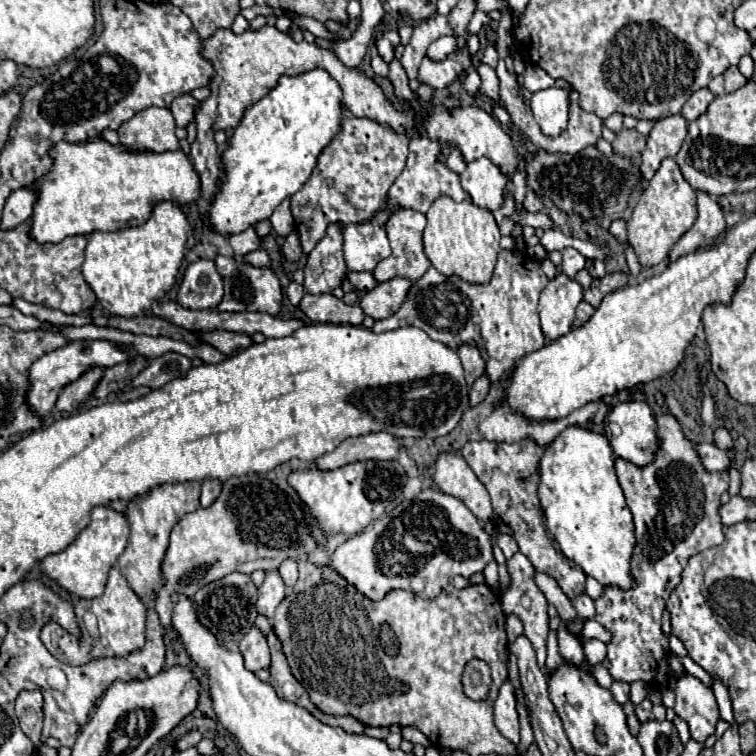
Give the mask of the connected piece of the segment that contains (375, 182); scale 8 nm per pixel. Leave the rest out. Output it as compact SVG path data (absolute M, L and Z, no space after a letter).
M342 118L338 134L318 156L318 164L304 186L290 198L294 226L308 256L328 230L328 224L362 224L386 208L388 188L404 170L408 138L370 118Z

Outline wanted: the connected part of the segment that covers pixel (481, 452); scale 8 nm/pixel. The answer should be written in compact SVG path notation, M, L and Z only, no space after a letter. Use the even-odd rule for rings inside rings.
M518 440L518 442L466 442L460 450L462 458L470 464L478 480L484 484L492 498L494 516L492 522L496 530L500 532L500 522L506 522L506 526L512 530L512 538L518 542L520 552L532 562L532 566L540 572L550 574L558 586L564 590L568 598L574 598L584 592L584 572L572 564L556 546L552 536L546 532L544 520L542 520L542 508L538 502L538 460L544 454L544 448L540 448L534 440Z

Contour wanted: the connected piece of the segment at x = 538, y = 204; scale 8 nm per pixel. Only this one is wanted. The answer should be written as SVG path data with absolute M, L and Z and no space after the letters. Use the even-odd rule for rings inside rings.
M532 190L526 192L526 198L524 198L524 208L528 212L542 212L544 210L544 204L542 204L542 198L536 196Z

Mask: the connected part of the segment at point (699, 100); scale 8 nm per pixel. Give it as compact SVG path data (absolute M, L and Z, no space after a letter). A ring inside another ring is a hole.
M700 88L700 90L694 92L694 94L688 98L688 102L684 104L682 116L684 116L688 122L696 120L696 116L702 116L702 114L708 110L708 104L712 104L714 98L716 98L716 96L714 96L708 88Z

